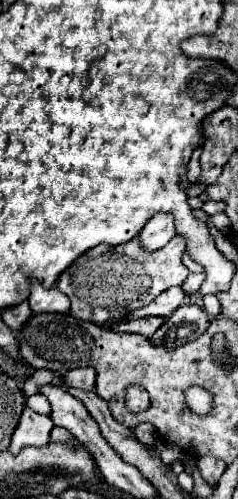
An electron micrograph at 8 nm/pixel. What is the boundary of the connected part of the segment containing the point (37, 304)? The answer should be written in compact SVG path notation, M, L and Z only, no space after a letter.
M35 279L31 281L29 305L33 313L69 313L69 299L57 289L45 289Z

